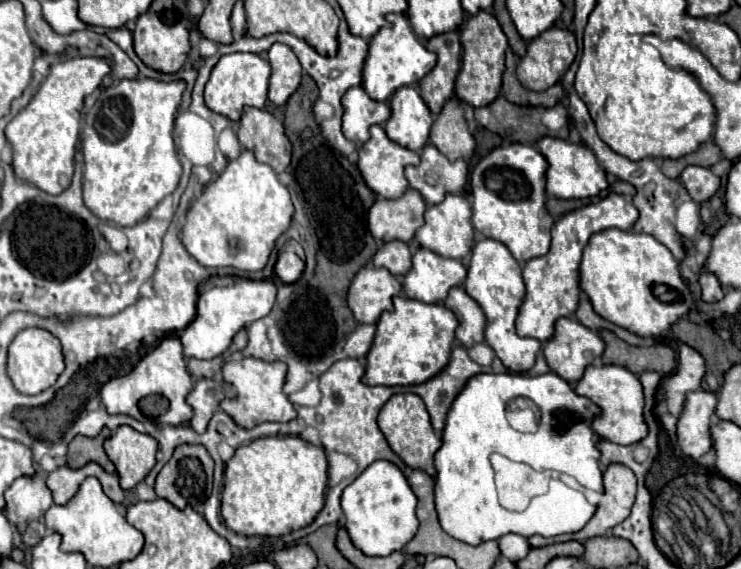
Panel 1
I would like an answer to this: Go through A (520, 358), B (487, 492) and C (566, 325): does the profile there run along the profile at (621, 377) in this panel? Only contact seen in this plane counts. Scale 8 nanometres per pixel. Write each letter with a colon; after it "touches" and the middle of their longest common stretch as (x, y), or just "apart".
A: apart
B: touches (595, 404)
C: touches (584, 372)

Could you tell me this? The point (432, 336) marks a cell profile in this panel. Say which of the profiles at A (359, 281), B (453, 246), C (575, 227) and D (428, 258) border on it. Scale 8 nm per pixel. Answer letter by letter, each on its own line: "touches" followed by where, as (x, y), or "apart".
A: touches (386, 310)
B: apart
C: apart
D: touches (420, 300)

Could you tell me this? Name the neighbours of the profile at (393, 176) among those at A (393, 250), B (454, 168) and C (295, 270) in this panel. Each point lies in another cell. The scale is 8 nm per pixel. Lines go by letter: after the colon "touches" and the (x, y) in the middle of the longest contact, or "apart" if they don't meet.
A: apart
B: touches (411, 164)
C: apart

